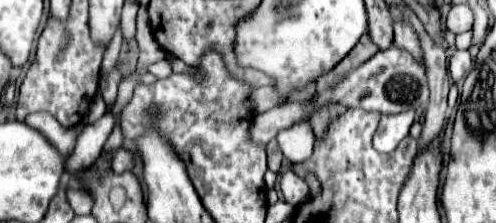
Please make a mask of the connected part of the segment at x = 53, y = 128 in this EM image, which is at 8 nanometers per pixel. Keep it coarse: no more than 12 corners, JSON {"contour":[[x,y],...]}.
{"contour":[[47,112],[27,115],[41,131],[59,151],[71,151],[75,131]]}

